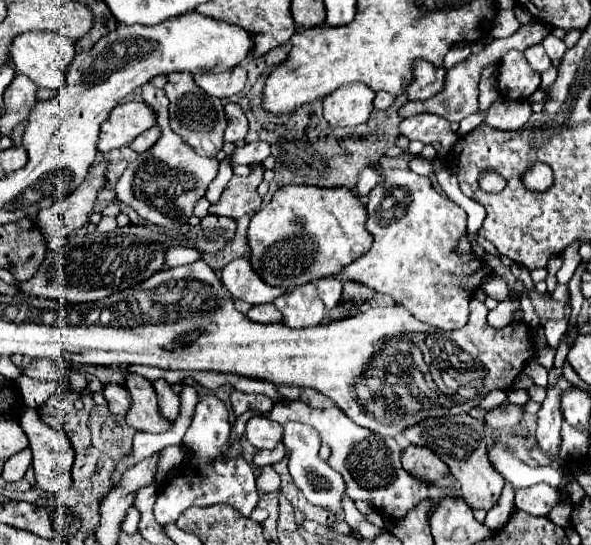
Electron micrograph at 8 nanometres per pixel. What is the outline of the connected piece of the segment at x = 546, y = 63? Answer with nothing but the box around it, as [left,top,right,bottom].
[525,45,553,73]

